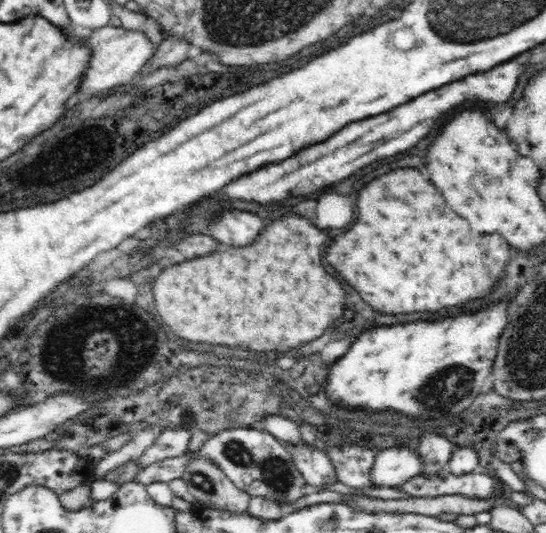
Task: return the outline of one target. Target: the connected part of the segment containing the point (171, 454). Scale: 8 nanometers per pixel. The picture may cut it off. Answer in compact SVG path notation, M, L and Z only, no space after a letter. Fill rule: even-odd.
M167 429L148 447L138 459L138 467L143 469L147 465L161 462L163 459L174 458L188 450L192 433L185 429Z

